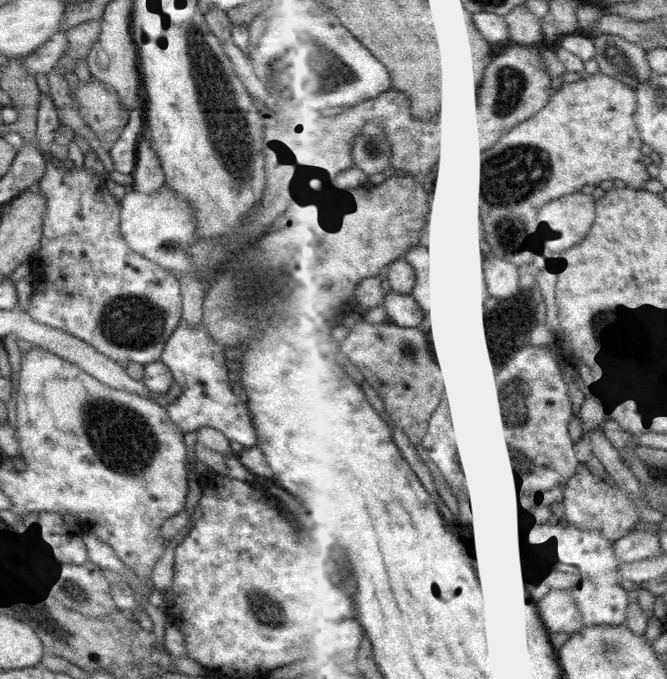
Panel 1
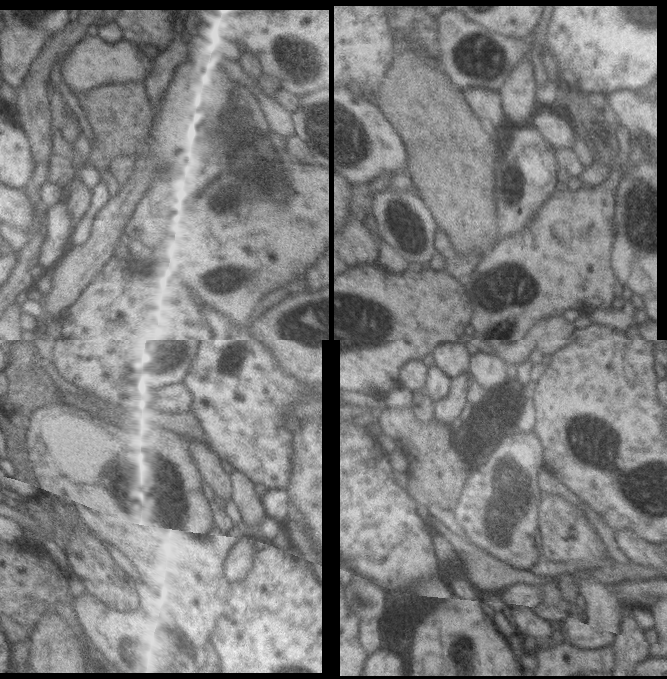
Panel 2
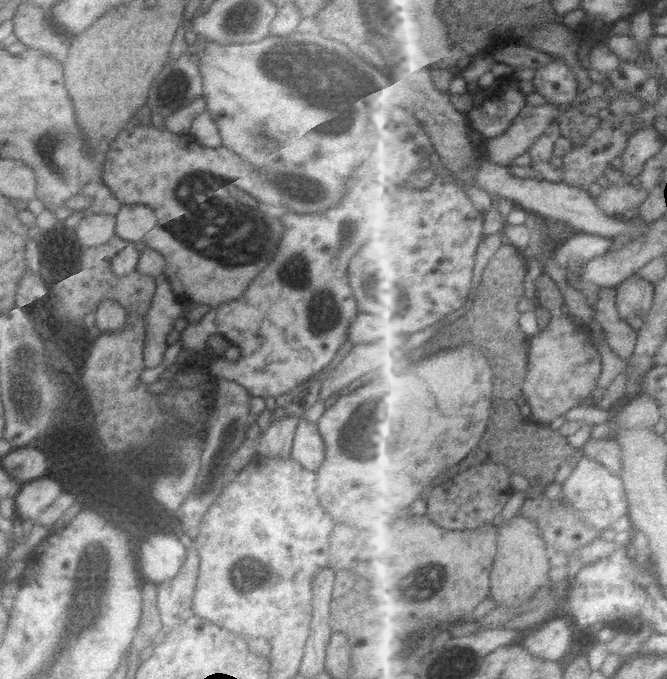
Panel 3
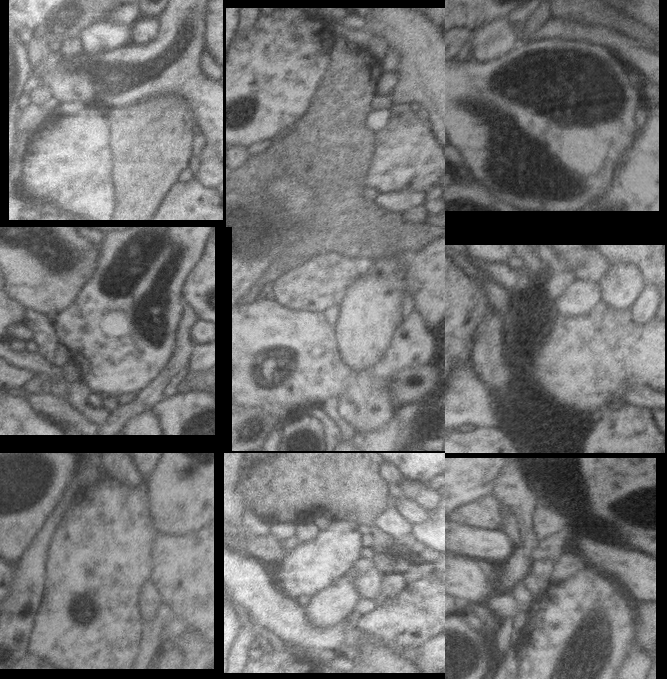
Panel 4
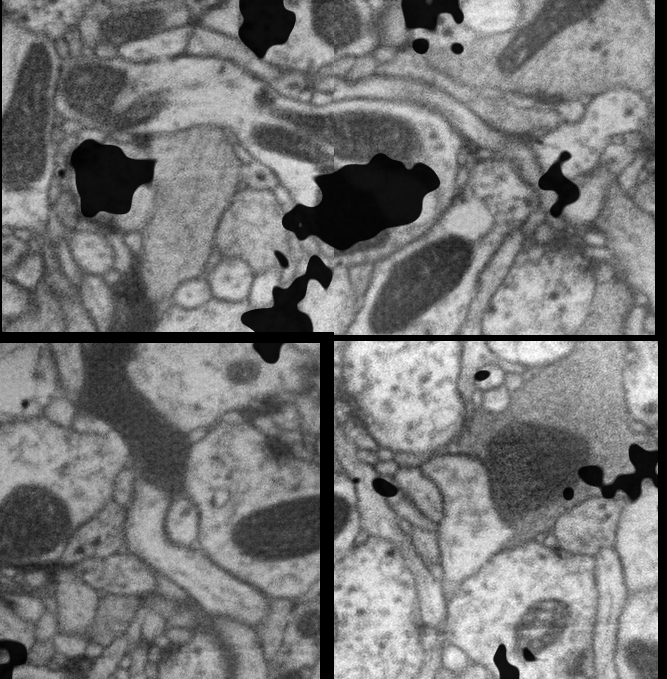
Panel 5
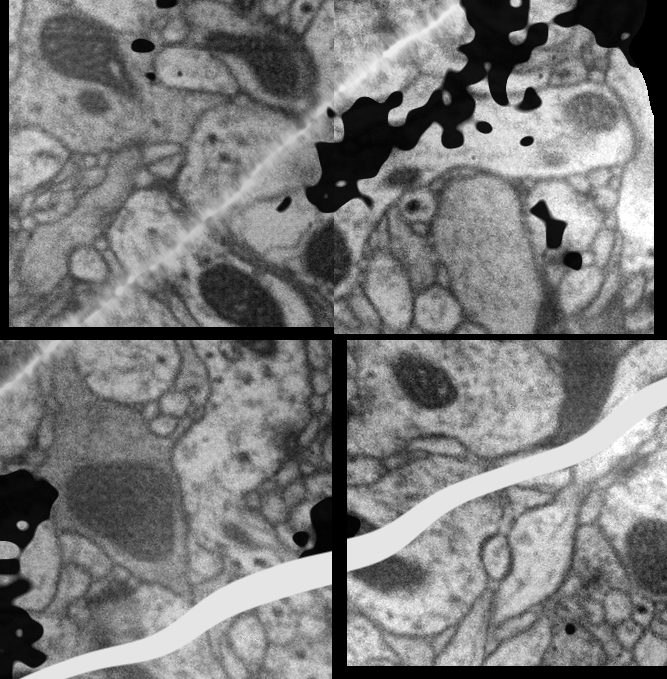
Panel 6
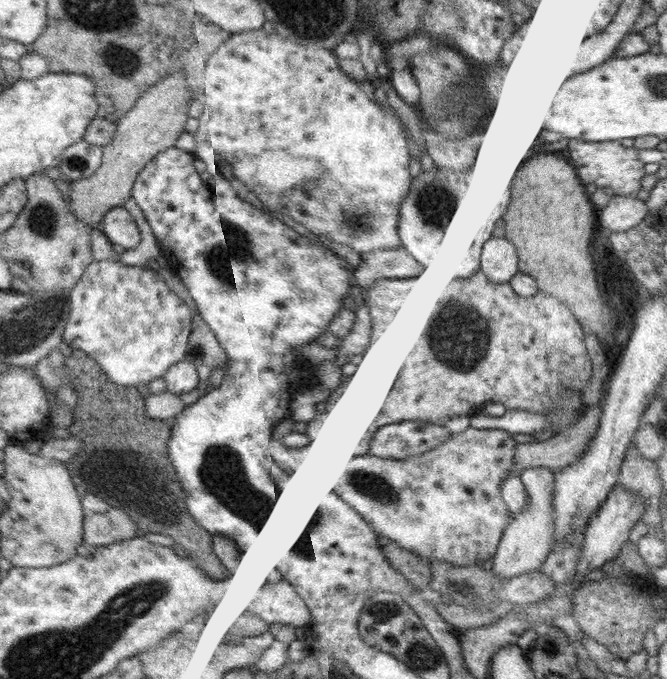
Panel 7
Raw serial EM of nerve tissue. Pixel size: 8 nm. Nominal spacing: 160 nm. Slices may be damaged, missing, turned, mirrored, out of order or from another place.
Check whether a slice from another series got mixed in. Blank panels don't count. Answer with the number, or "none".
none

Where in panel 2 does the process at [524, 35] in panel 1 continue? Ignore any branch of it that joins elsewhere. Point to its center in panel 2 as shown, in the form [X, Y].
[517, 99]

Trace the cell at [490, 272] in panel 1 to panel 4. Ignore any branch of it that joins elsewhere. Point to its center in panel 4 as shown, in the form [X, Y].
[582, 296]

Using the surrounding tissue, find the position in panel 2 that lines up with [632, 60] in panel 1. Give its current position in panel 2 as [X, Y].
[628, 168]

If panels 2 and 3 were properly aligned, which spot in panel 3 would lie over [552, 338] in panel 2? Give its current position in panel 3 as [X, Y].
[8, 183]

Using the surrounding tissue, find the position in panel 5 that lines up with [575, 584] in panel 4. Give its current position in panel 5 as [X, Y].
[193, 623]

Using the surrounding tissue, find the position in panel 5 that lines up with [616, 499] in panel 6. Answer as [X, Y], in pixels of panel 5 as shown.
[71, 457]

